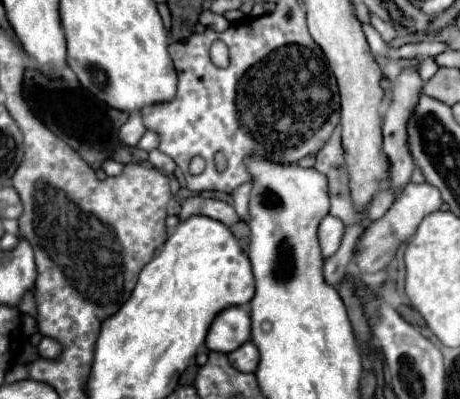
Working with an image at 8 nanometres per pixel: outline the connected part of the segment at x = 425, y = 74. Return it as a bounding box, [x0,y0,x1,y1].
[419,57,439,81]

